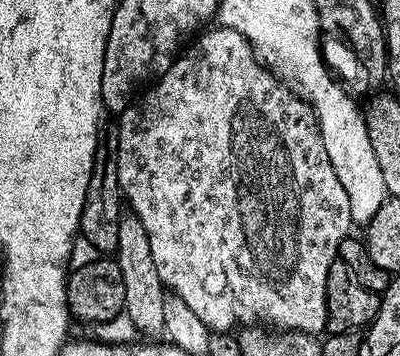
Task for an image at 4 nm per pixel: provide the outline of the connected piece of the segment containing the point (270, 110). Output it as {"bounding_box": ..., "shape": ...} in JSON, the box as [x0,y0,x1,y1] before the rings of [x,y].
{"bounding_box":[117,26,353,333],"shape":[[[215,26],[212,32],[206,32],[175,57],[164,76],[158,77],[138,99],[128,104],[124,112],[118,113],[117,174],[122,195],[126,203],[127,200],[131,203],[130,211],[141,222],[141,226],[145,226],[149,250],[153,254],[153,266],[164,289],[182,298],[185,306],[189,306],[189,310],[193,310],[193,314],[197,314],[197,318],[201,318],[201,322],[205,322],[211,332],[230,333],[240,326],[270,326],[288,332],[322,333],[327,326],[325,282],[329,278],[329,266],[333,266],[341,242],[353,228],[349,214],[349,194],[345,194],[345,186],[341,186],[341,178],[337,178],[337,170],[333,170],[333,162],[329,162],[329,154],[325,154],[325,142],[321,138],[319,123],[315,120],[315,111],[311,105],[260,61],[251,41],[237,34],[237,30]]]}

